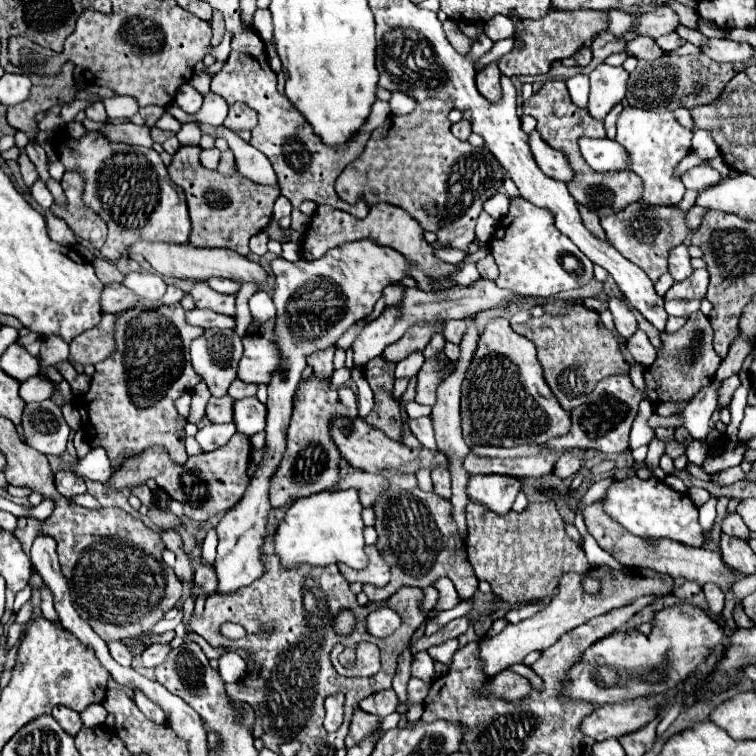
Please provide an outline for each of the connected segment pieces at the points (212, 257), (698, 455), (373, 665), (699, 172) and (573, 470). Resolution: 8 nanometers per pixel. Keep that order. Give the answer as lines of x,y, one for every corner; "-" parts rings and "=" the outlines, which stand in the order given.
136,242
130,246
130,254
140,254
144,260
152,264
152,268
170,278
180,278
180,280
208,280
210,276
220,276
236,282
254,282
254,284
264,284
268,274
266,270
248,260
246,256
240,256
234,250
228,248
194,248
192,244
166,244
166,242
=
694,440
694,442
686,448
686,458
688,458
690,464
702,466
702,462
706,460
706,456
708,456
708,450
706,450
698,440
=
362,642
356,650
358,658
356,658
356,664
352,668
344,668
340,666
338,662
338,654
344,650
342,644
336,644
330,652
330,660
336,668
336,672
340,676
374,676
378,670
380,670
380,650
376,644
370,644
370,642
=
696,166
682,174
682,182
686,188
692,190
706,190
710,186
716,186
722,182
722,176
712,166
=
582,450
582,456
578,456
576,452
566,452
566,454
558,460
554,474
560,476
560,478
570,478
570,476
578,474
578,472
584,468
584,464
586,464
588,460
592,460
592,458
596,458
598,454
600,454
600,452
596,452
596,450

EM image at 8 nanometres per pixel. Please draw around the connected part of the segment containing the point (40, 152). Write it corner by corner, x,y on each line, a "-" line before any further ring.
32,140
32,142
26,146
26,152
28,152
28,158
34,162
34,166
36,166
40,178
46,182
46,180
50,178
50,175
48,168
46,168
46,152
44,152
44,148

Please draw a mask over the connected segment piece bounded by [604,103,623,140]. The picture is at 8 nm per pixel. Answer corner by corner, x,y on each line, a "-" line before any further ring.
617,104
616,106
614,106
614,108
612,108
612,110
607,114
606,118
604,119
606,136
611,140
614,140
616,136
616,122
618,115
621,113
622,109
622,104

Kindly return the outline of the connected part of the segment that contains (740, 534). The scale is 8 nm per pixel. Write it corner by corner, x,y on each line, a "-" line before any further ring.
732,514
732,516
726,516
724,518
722,532
728,534
728,536
736,536
736,538
742,538
742,540
750,540
750,530
748,530
748,526
742,522
742,518
738,514

